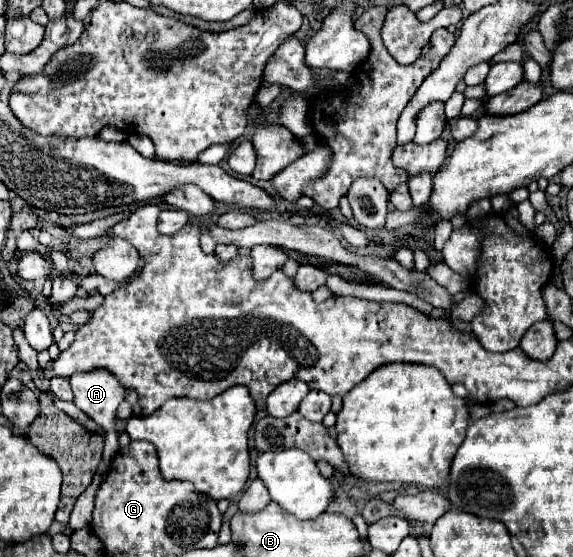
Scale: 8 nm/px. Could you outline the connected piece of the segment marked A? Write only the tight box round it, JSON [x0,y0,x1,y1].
[70,370,126,432]

